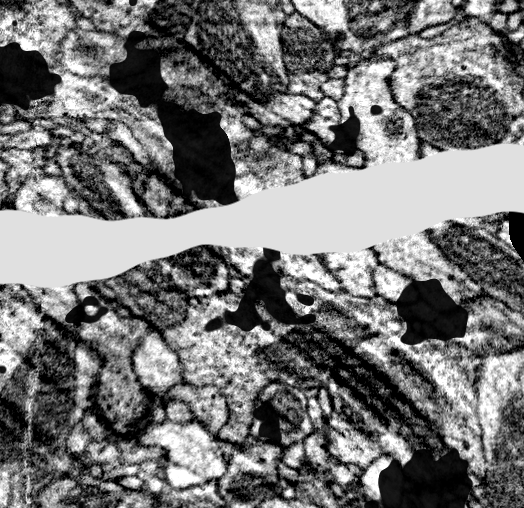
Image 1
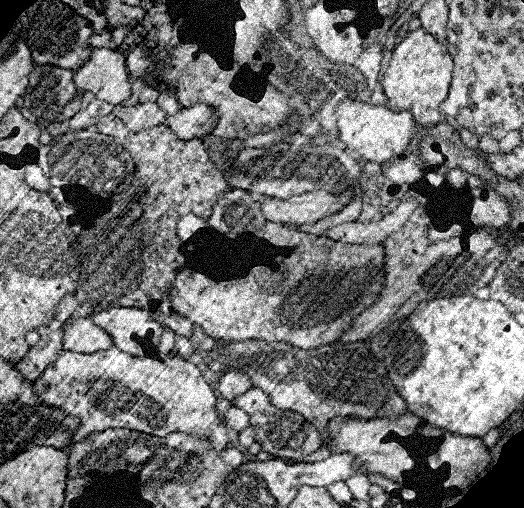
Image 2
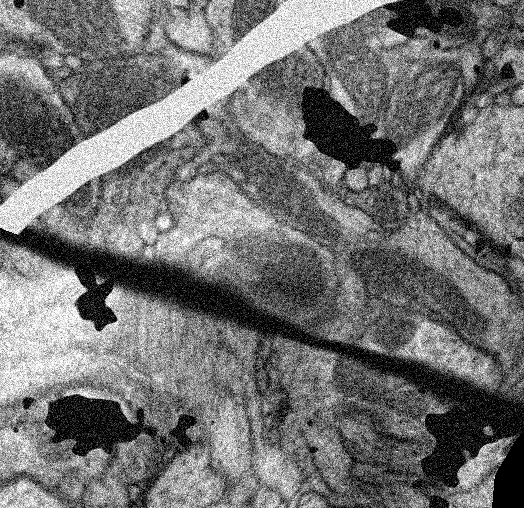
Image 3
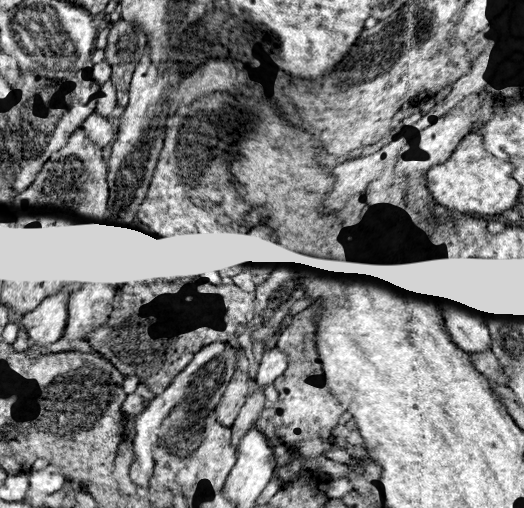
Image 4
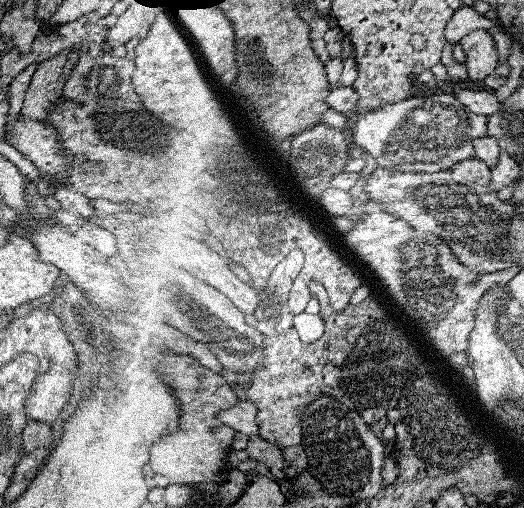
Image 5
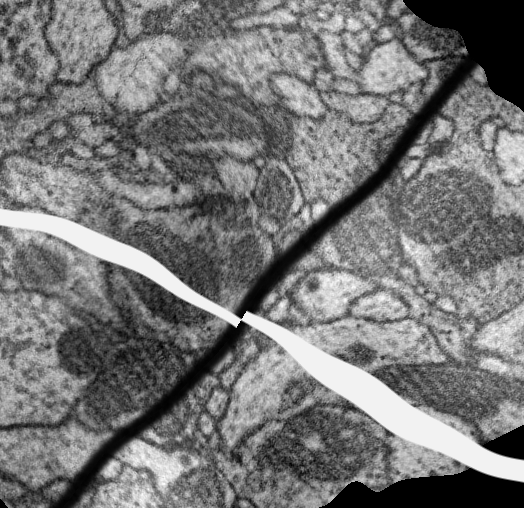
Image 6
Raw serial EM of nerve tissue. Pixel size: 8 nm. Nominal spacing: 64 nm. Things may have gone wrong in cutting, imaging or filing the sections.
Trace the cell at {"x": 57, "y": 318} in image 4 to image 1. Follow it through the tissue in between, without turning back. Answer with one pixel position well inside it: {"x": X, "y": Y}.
{"x": 391, "y": 285}

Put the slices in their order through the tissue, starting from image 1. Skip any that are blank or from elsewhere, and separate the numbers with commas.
1, 6, 2, 5, 3, 4

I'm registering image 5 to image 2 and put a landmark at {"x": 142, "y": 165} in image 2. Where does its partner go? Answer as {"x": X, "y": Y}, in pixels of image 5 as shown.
{"x": 304, "y": 412}

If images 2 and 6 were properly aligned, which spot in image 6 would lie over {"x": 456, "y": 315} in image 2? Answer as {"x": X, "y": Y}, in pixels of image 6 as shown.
{"x": 29, "y": 310}

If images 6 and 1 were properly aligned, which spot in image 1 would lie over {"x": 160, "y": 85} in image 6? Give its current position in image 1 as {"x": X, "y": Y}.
{"x": 64, "y": 200}

